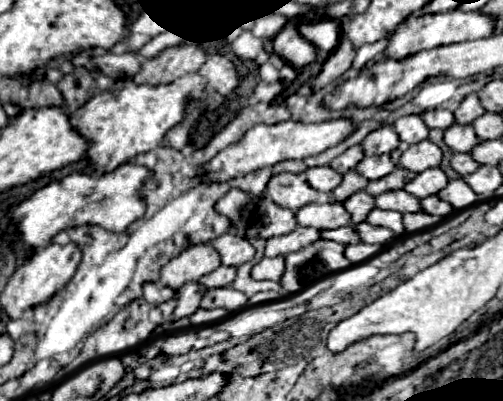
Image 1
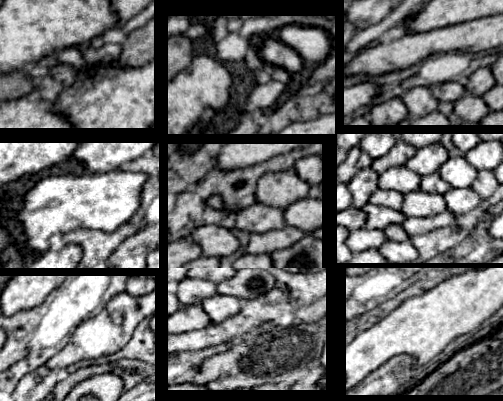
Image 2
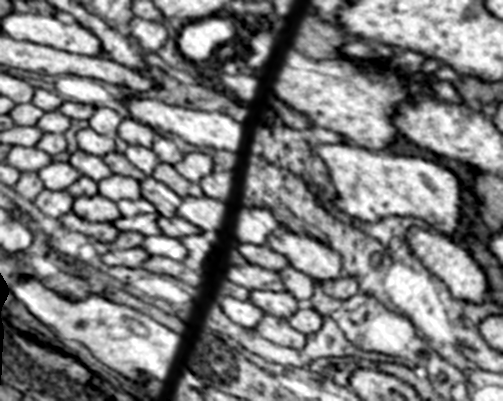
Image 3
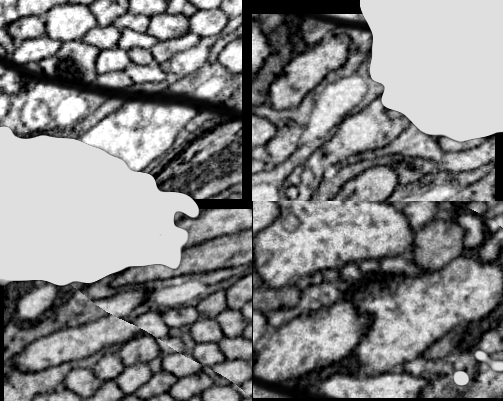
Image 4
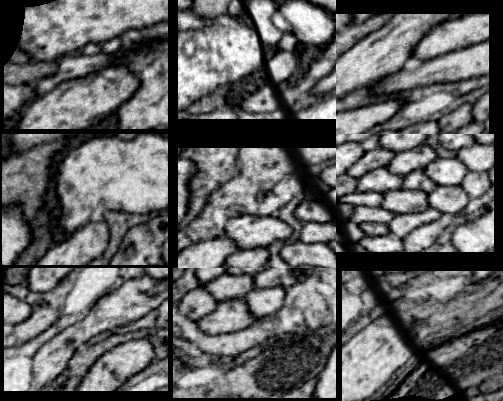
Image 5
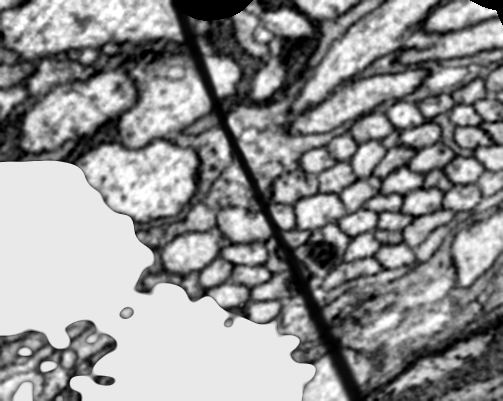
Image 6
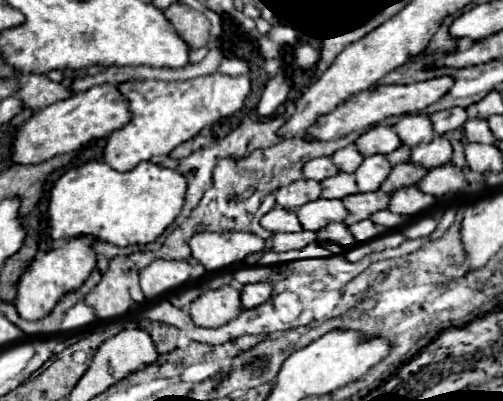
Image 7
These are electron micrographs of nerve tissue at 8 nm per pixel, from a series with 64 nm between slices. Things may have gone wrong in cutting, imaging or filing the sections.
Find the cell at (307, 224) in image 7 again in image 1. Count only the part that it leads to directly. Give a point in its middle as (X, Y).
(332, 216)

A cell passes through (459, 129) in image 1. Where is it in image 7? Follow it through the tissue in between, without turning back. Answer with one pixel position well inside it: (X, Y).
(474, 131)

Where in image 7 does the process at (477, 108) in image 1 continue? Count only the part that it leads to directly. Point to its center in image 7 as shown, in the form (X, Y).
(494, 104)

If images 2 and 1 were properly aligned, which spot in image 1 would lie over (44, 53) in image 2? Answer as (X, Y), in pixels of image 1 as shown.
(62, 56)

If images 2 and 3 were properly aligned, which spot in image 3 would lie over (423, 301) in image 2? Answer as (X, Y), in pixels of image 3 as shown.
(111, 309)

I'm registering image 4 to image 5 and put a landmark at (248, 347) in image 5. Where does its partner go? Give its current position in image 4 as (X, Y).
(483, 163)

